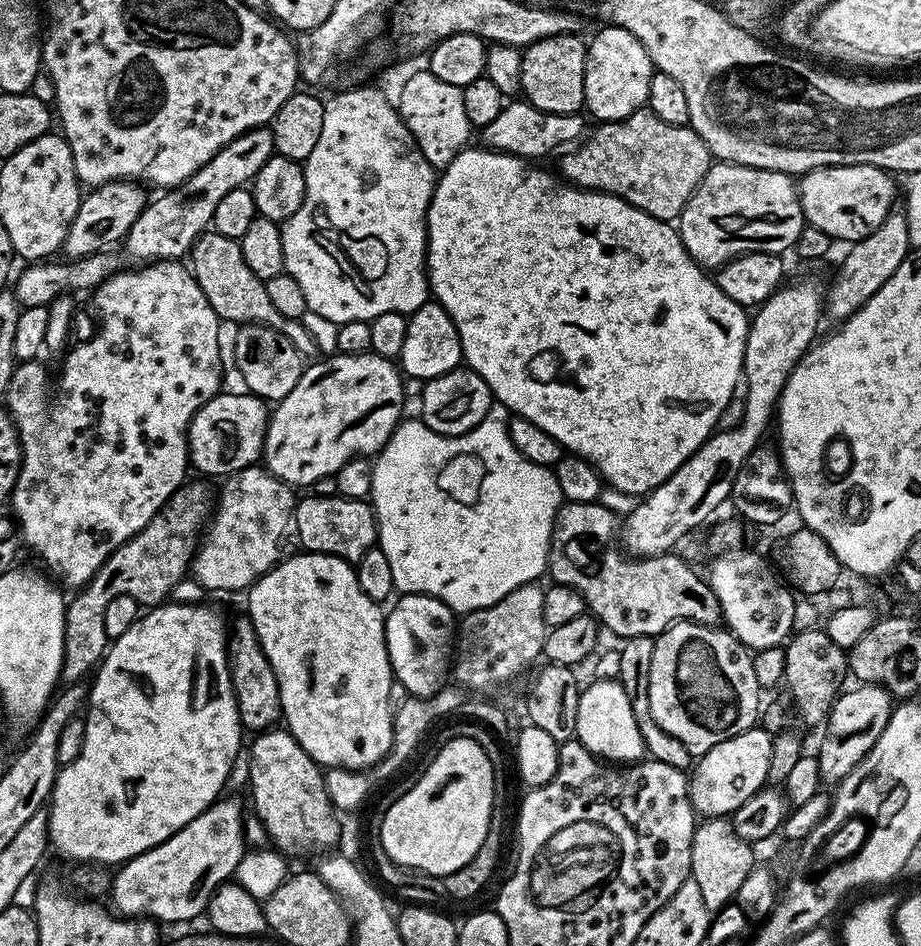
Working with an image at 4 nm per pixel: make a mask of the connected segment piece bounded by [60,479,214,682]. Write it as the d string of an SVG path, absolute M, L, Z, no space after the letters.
M189 479L180 487L160 507L158 514L154 514L154 518L150 518L150 522L146 522L146 526L142 526L142 530L138 530L138 534L129 538L127 544L118 546L114 550L114 554L110 554L110 558L106 558L106 562L102 562L102 566L94 574L94 578L73 595L76 596L73 600L71 597L67 601L64 610L64 665L60 671L61 681L83 681L85 679L83 676L88 671L89 675L99 665L102 659L100 640L102 641L104 611L106 606L110 606L110 602L114 602L114 598L129 596L137 600L142 606L159 606L165 603L166 598L171 597L174 586L178 586L178 582L189 575L198 541L201 539L214 511L214 492L211 492L203 484L203 482L205 483L203 479L200 479L201 481L191 480Z

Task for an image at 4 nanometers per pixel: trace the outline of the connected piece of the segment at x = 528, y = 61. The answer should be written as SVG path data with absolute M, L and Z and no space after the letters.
M579 35L542 38L522 52L522 82L520 92L523 99L543 112L566 114L580 112L584 103L584 71L588 49Z

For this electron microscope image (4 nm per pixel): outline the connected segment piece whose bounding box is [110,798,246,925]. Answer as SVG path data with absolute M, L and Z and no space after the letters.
M221 798L166 842L119 865L112 877L111 907L121 917L147 918L161 925L203 917L214 890L237 875L236 867L245 853L244 808L236 800Z

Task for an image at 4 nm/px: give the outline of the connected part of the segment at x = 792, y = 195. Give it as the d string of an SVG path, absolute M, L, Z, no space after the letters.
M716 162L709 167L708 173L702 178L702 182L694 190L694 194L686 202L686 206L681 210L678 217L678 231L680 241L684 244L684 249L692 255L693 260L705 270L719 270L725 263L735 256L746 255L750 252L774 252L779 254L786 253L795 249L798 234L802 234L806 221L804 211L800 205L800 194L798 184L793 177L786 175L784 172L771 172L770 170L762 170L761 168L751 168L750 166L742 166L741 164L725 164Z

